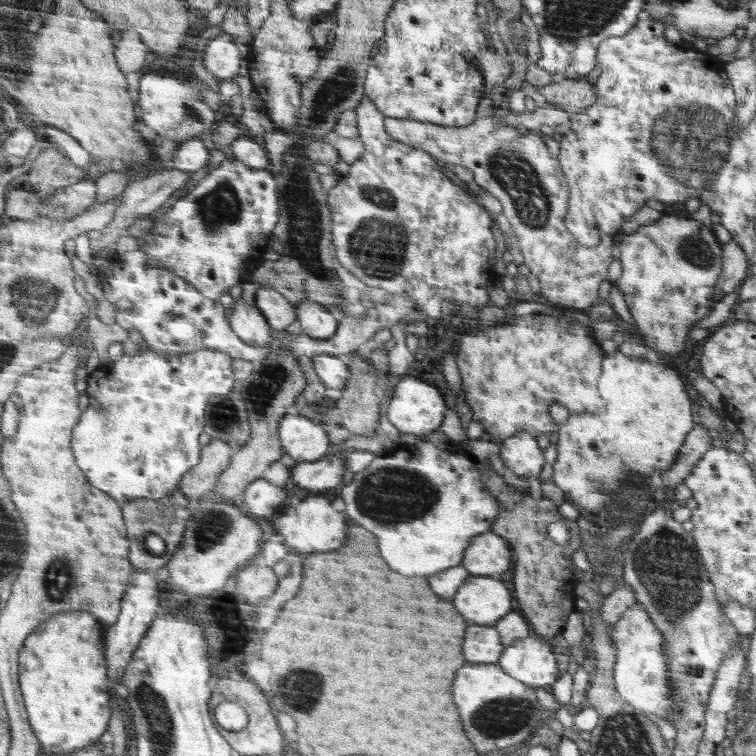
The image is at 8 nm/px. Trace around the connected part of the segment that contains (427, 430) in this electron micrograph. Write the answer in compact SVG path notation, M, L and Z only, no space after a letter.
M406 374L395 385L393 396L387 408L388 420L398 431L402 433L413 433L424 436L438 430L438 426L444 420L446 414L446 402L440 394L440 390L428 382L414 380L412 375Z

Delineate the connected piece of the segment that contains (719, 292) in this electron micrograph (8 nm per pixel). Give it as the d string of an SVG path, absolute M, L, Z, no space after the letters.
M730 239L725 248L725 270L721 273L717 287L714 288L714 297L720 300L730 292L738 290L738 286L749 275L750 264L746 259L744 249Z

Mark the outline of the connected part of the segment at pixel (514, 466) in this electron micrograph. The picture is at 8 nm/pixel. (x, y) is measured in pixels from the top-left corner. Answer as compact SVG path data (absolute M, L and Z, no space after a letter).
M518 432L502 440L500 458L504 465L519 477L538 477L544 464L543 451L537 438L526 432Z

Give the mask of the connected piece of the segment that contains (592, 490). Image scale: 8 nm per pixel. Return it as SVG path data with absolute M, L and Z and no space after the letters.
M619 350L606 355L602 363L602 388L610 388L606 414L571 414L568 421L560 426L560 431L555 436L558 457L553 465L552 476L556 486L564 491L565 500L569 500L578 509L586 508L594 513L604 509L615 511L614 500L620 499L620 491L624 487L621 484L626 483L626 477L640 477L648 483L655 469L659 469L660 474L666 471L677 460L678 452L686 442L685 438L693 431L692 426L695 426L692 420L692 402L686 392L682 374L666 366L662 358L629 357Z

